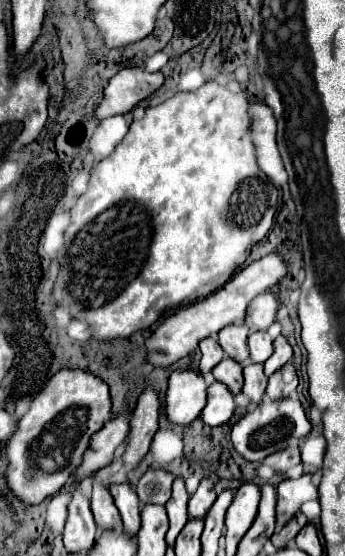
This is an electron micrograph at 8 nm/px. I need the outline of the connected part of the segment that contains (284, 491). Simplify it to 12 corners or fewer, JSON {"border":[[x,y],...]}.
{"border":[[310,475],[276,487],[276,531],[318,491]]}

